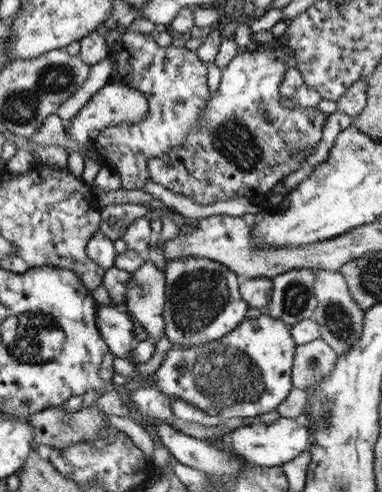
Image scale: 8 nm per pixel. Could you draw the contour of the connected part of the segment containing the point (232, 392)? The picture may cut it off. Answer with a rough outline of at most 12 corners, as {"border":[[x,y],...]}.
{"border":[[266,313],[218,341],[172,345],[158,389],[208,416],[277,411],[296,341]]}

